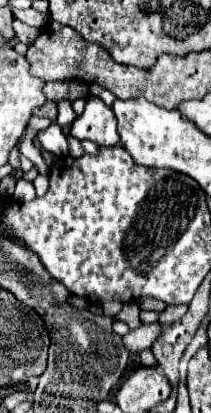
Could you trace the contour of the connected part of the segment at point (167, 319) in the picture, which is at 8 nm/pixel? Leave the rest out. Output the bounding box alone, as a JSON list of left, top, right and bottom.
[160,304,188,326]

